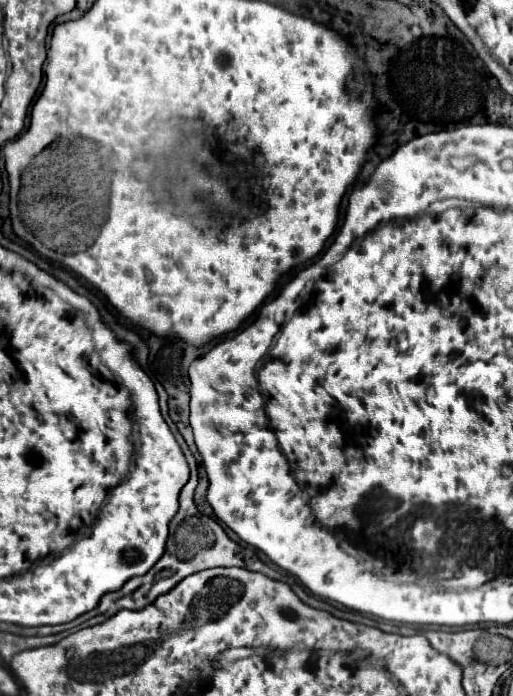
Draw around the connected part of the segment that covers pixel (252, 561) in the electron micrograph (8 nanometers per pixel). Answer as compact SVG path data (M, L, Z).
M190 465L190 479L180 491L180 509L178 509L178 513L176 513L176 517L172 519L172 525L170 525L170 545L172 545L170 553L166 549L162 559L144 577L138 577L138 587L136 587L136 583L132 579L120 591L106 593L100 599L98 607L96 607L94 621L96 619L104 621L104 619L112 617L114 613L118 613L122 609L144 609L158 595L168 593L172 587L176 586L176 583L180 583L188 575L204 571L204 569L212 569L212 567L242 567L242 569L262 571L264 575L270 575L270 567L264 565L258 559L258 555L256 555L256 551L252 547L242 547L242 545L234 543L214 519L204 517L204 515L198 513L198 509L194 507L194 489L196 489L196 485L198 485L198 473L196 473L196 467Z

